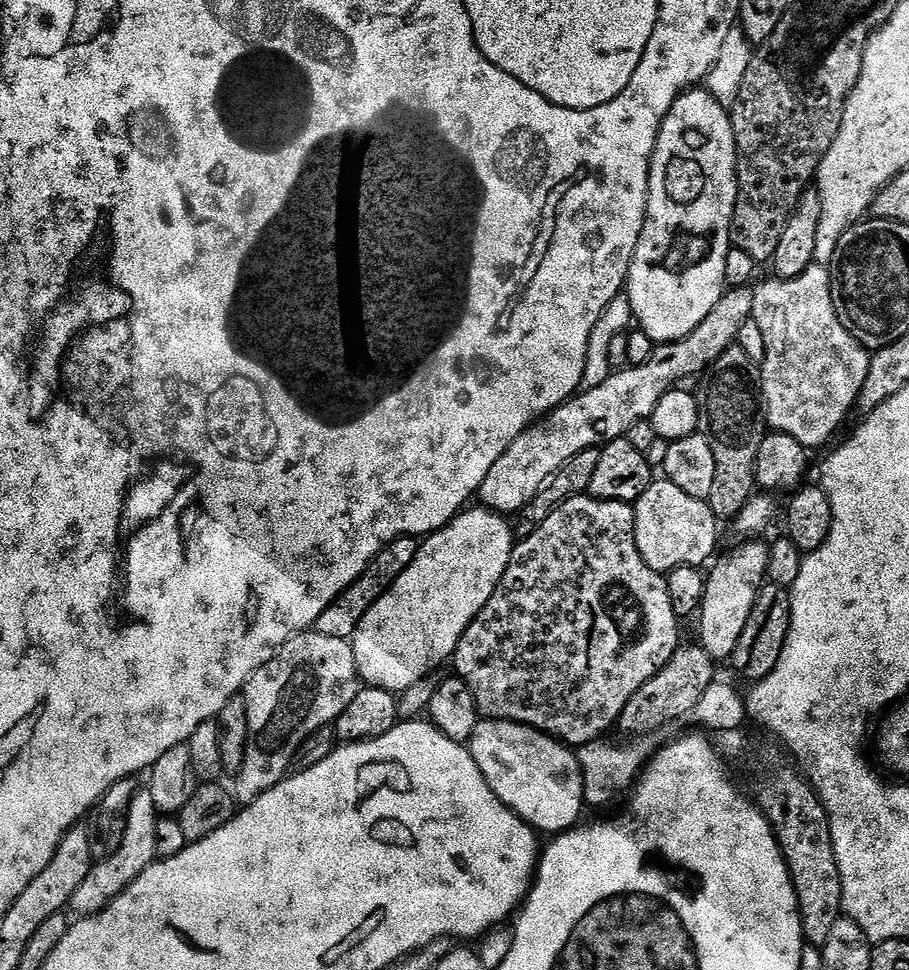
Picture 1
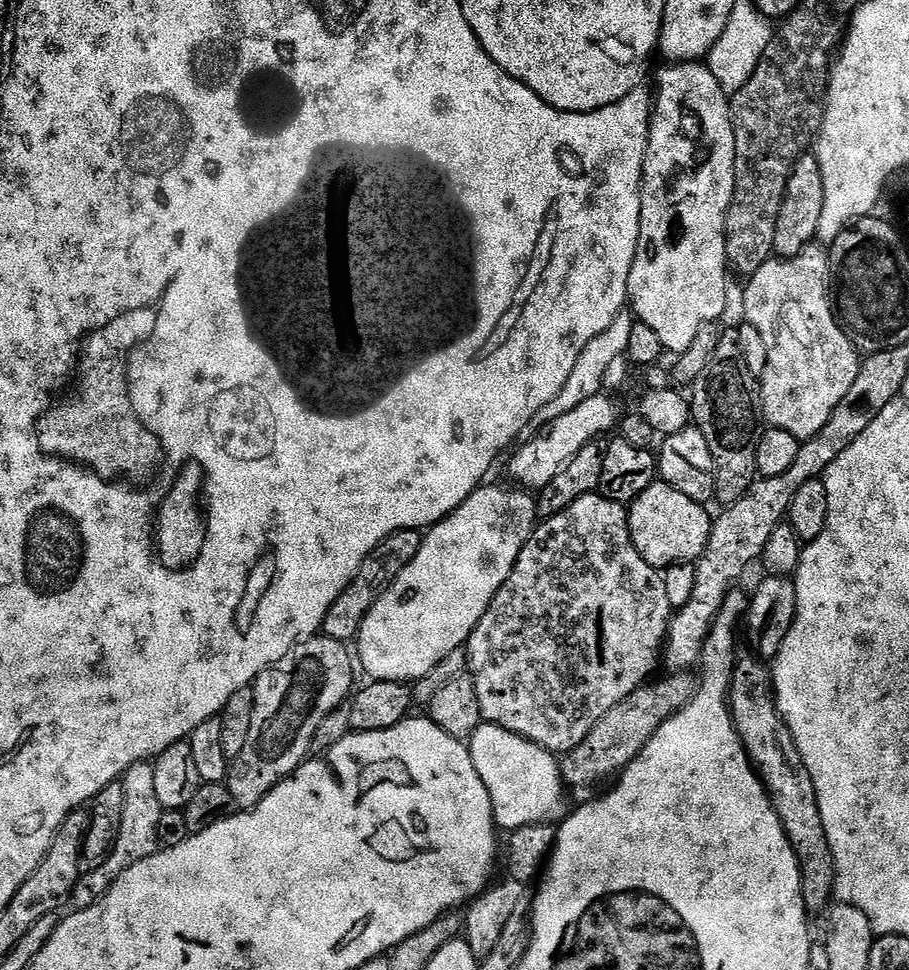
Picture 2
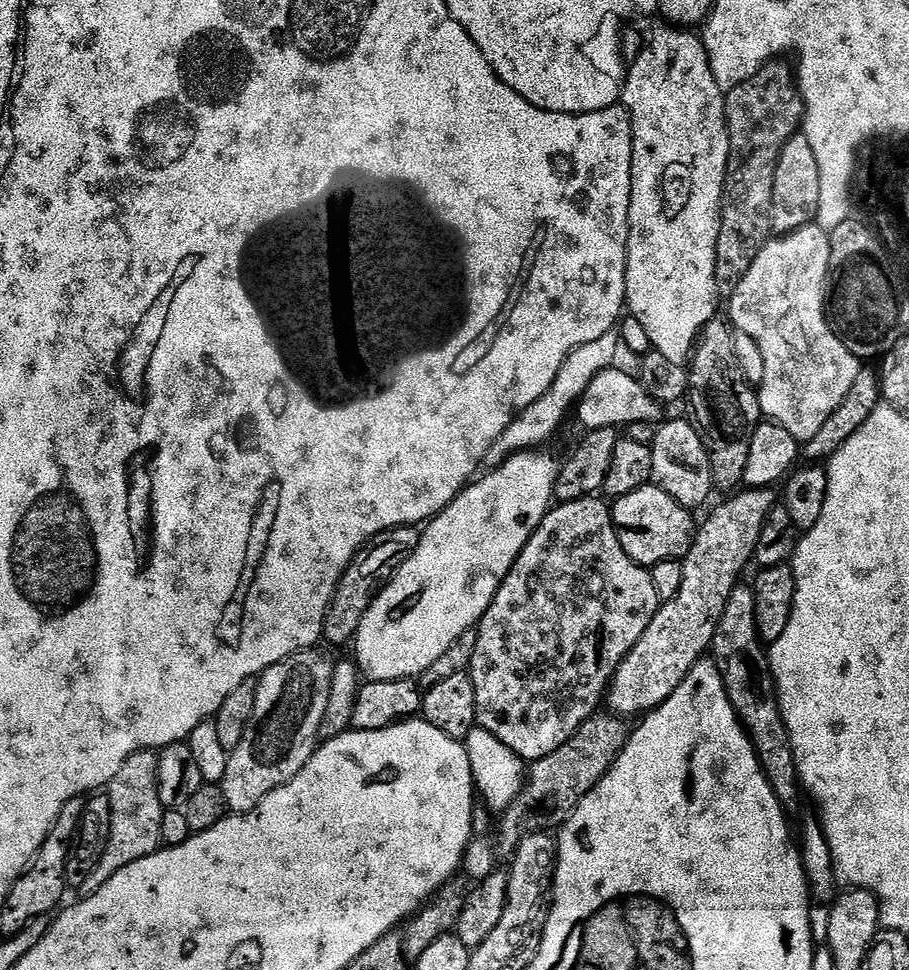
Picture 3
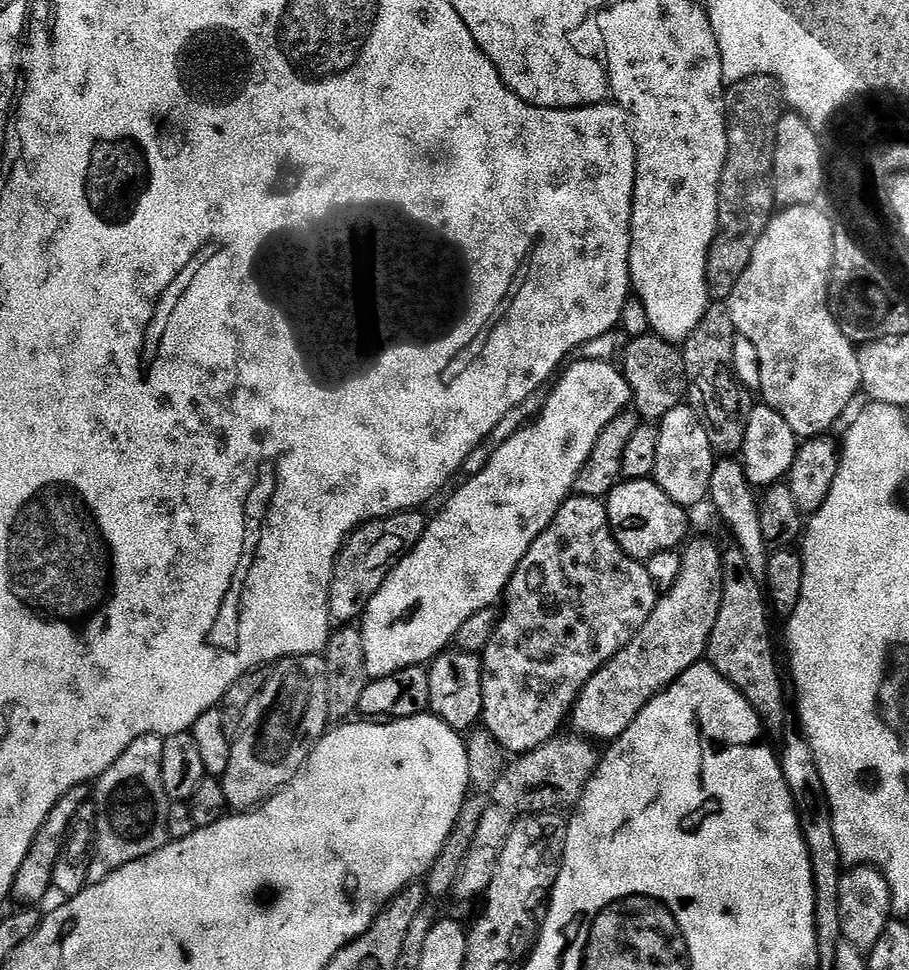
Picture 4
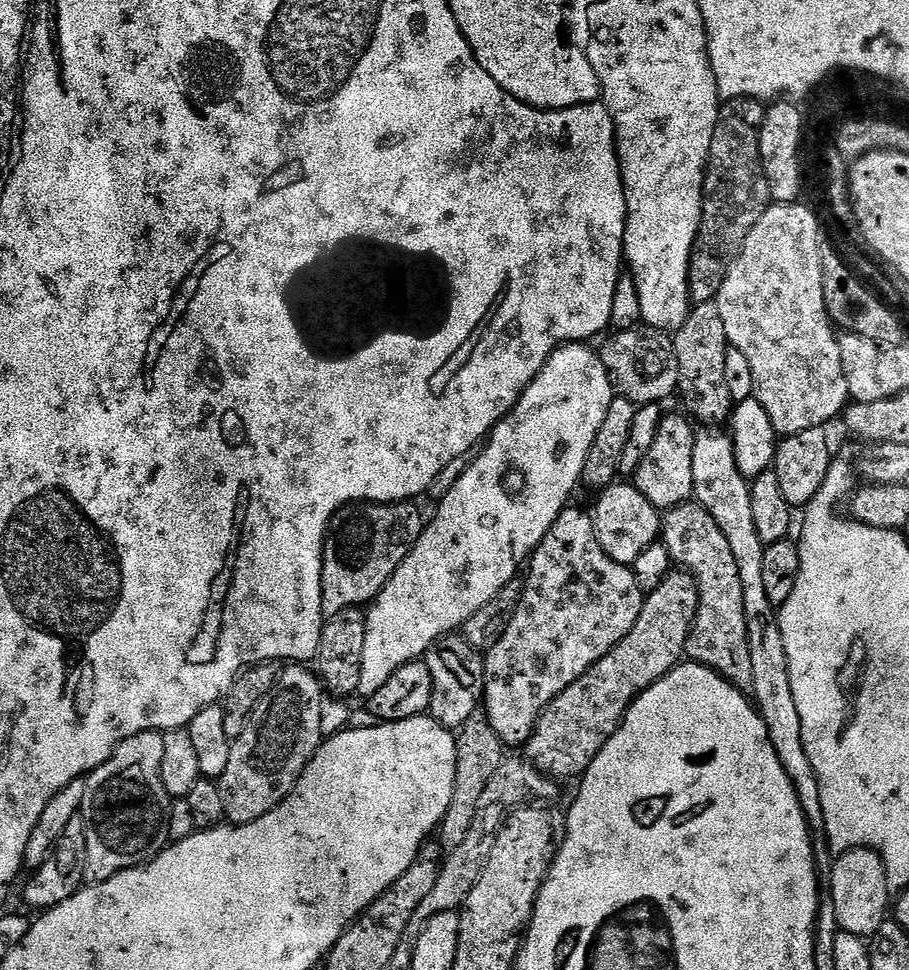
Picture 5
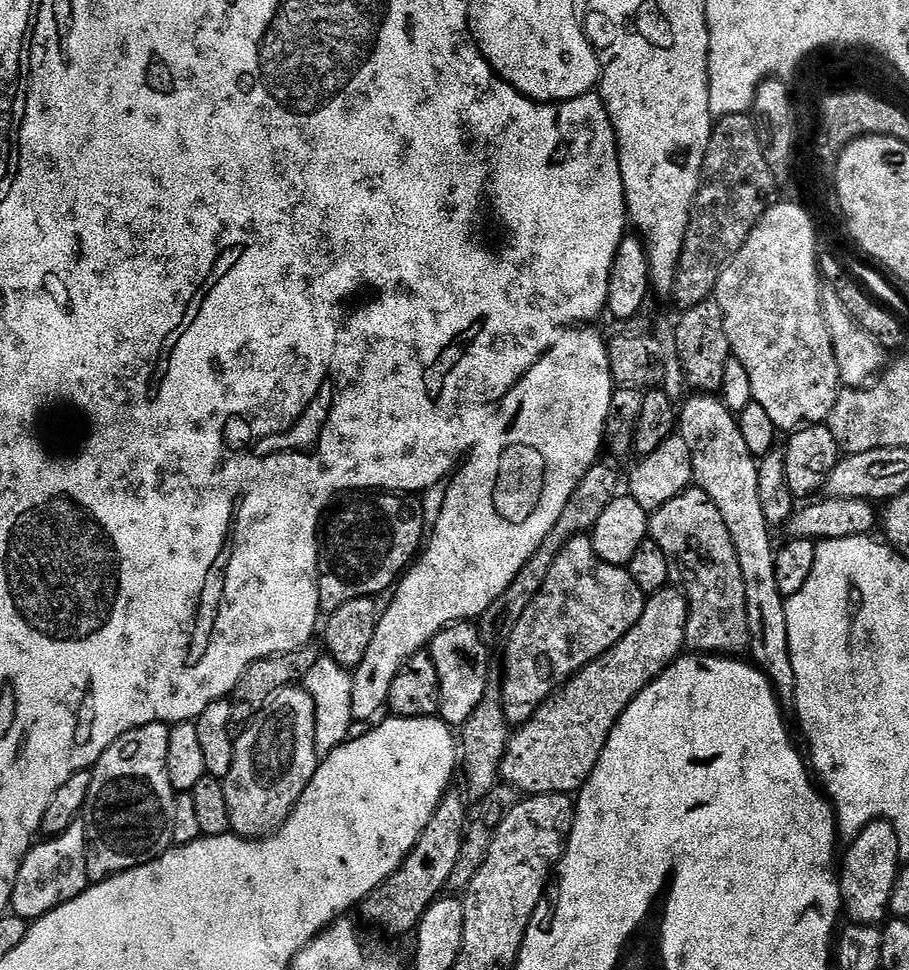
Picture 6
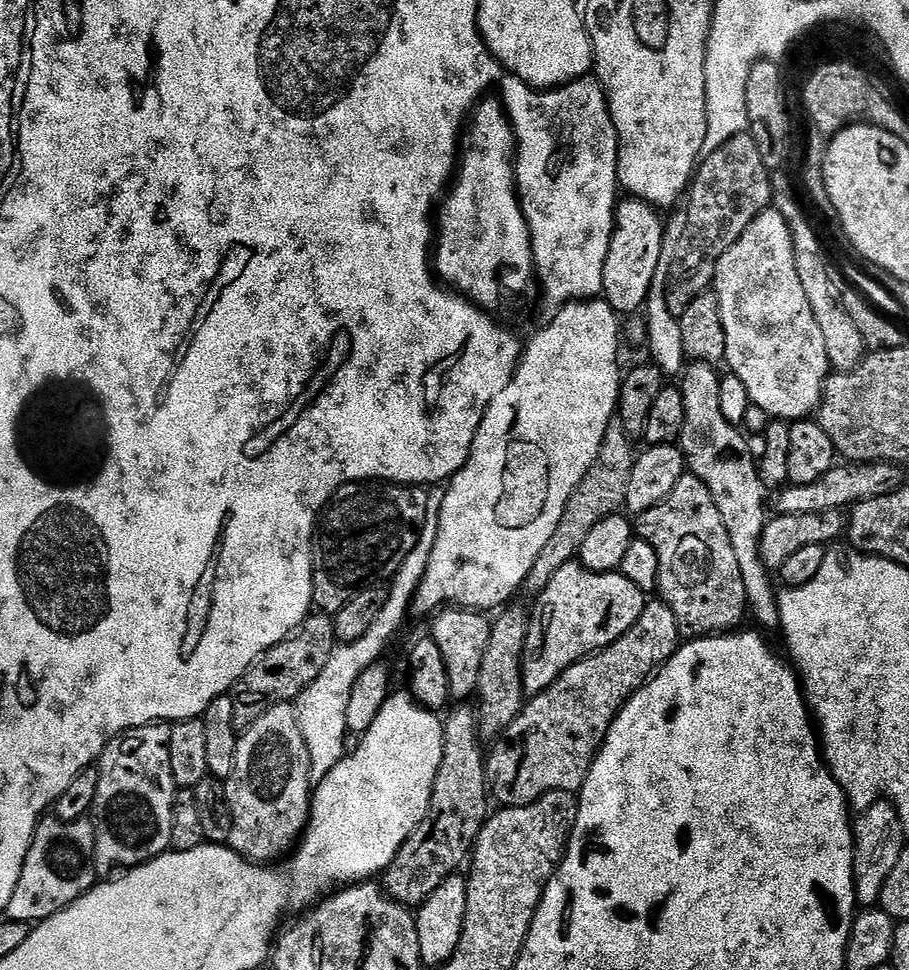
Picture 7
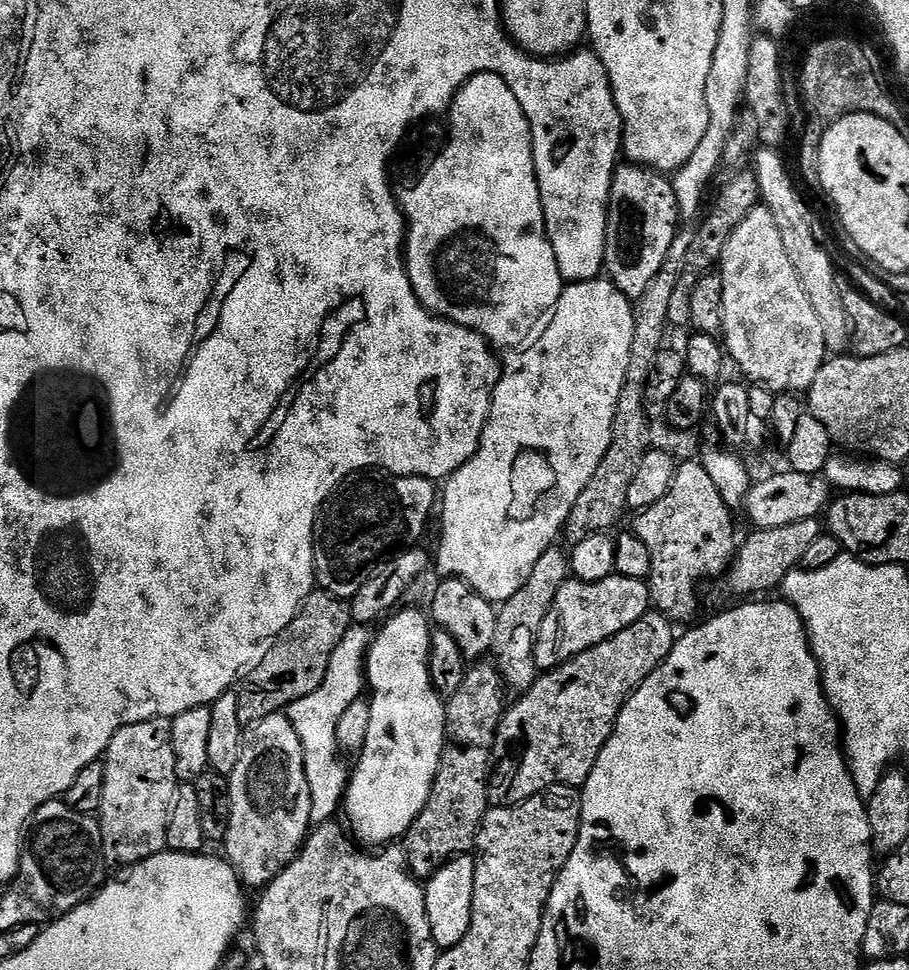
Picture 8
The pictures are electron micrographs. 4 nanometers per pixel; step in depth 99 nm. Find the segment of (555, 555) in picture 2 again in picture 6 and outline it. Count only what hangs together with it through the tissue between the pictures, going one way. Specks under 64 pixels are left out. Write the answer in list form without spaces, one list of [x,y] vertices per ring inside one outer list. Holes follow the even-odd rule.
[[[587,535],[575,536],[568,542],[554,560],[554,566],[550,566],[550,574],[546,574],[546,582],[542,582],[538,598],[530,602],[530,610],[522,614],[503,649],[502,691],[504,713],[509,725],[525,724],[548,701],[549,696],[563,688],[587,664],[597,660],[604,652],[609,652],[636,625],[645,599],[646,593],[636,585],[627,567],[607,564],[600,559]]]

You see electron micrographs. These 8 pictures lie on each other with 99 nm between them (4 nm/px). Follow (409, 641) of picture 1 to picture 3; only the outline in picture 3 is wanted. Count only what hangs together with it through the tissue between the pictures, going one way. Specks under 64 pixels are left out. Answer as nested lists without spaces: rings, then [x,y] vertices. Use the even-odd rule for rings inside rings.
[[[548,450],[514,454],[502,466],[485,471],[459,492],[448,508],[423,525],[418,546],[374,598],[354,641],[355,663],[368,680],[407,680],[430,670],[466,630],[476,628],[496,591],[554,504],[558,460]]]

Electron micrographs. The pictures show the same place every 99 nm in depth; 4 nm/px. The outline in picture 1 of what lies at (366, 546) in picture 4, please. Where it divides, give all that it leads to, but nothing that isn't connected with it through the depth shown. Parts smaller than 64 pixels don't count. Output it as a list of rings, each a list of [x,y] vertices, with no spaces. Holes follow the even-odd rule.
[[[399,536],[397,540],[386,545],[372,559],[370,566],[366,566],[366,570],[356,581],[342,594],[338,594],[338,598],[334,598],[334,602],[330,602],[330,606],[326,606],[326,610],[322,610],[322,614],[314,625],[314,631],[318,634],[327,634],[330,638],[351,640],[353,634],[358,630],[362,618],[366,618],[366,614],[370,614],[370,606],[374,606],[374,602],[378,602],[378,598],[382,598],[382,594],[386,594],[386,590],[390,590],[390,586],[394,586],[394,582],[398,582],[398,578],[402,578],[402,574],[406,574],[406,566],[410,566],[410,562],[414,562],[420,545],[421,541],[414,536]]]

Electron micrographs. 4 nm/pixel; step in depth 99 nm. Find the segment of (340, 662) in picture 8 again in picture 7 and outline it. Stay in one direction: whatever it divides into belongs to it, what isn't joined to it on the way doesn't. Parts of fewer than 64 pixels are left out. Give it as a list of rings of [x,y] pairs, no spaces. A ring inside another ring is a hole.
[[[436,486],[428,492],[428,505],[426,506],[426,522],[418,546],[410,550],[410,558],[402,562],[402,566],[390,581],[388,597],[378,610],[378,618],[362,638],[349,644],[340,644],[330,654],[330,662],[326,662],[322,674],[310,682],[306,691],[294,702],[298,726],[302,730],[302,738],[306,738],[306,750],[310,754],[313,781],[321,782],[338,766],[338,762],[346,755],[344,739],[350,736],[348,730],[348,707],[354,690],[354,682],[362,678],[362,674],[381,659],[380,655],[388,648],[388,643],[400,632],[404,619],[414,608],[416,591],[426,574],[426,566],[430,562],[430,554],[434,550],[434,538],[438,538],[438,518],[442,514],[442,502],[446,498],[446,487]]]

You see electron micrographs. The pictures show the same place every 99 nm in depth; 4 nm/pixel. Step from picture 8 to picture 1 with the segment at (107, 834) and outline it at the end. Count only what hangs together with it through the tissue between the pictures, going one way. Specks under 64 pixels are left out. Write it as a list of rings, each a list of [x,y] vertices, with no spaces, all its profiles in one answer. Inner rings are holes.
[[[140,790],[130,802],[130,814],[126,818],[126,834],[122,837],[122,846],[118,846],[114,854],[97,859],[93,863],[90,874],[86,874],[86,879],[82,881],[82,886],[74,890],[71,911],[76,911],[75,915],[83,918],[106,910],[106,906],[110,906],[110,902],[114,902],[118,894],[125,892],[143,872],[156,863],[157,850],[158,813],[154,806],[154,798],[148,791]]]

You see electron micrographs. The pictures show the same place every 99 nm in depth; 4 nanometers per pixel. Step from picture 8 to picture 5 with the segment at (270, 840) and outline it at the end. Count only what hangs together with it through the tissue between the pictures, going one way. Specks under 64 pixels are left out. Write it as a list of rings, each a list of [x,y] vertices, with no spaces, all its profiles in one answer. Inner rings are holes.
[[[304,666],[285,668],[277,675],[270,694],[250,714],[242,734],[232,741],[226,774],[218,781],[224,815],[233,825],[254,822],[281,804],[322,743],[325,689],[315,671],[307,672]]]

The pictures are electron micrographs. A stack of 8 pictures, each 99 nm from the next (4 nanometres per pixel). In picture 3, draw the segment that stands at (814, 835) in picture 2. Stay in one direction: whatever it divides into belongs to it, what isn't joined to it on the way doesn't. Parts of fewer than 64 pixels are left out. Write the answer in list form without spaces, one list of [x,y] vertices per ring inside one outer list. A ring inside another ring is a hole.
[[[737,586],[722,610],[722,622],[718,622],[716,637],[712,640],[711,655],[720,666],[720,676],[726,686],[726,695],[740,717],[744,730],[752,739],[756,757],[764,768],[766,778],[785,809],[792,810],[800,804],[802,781],[796,771],[796,759],[782,718],[780,697],[776,690],[776,676],[772,673],[772,661],[766,651],[765,641],[758,634],[756,594],[751,587]]]

